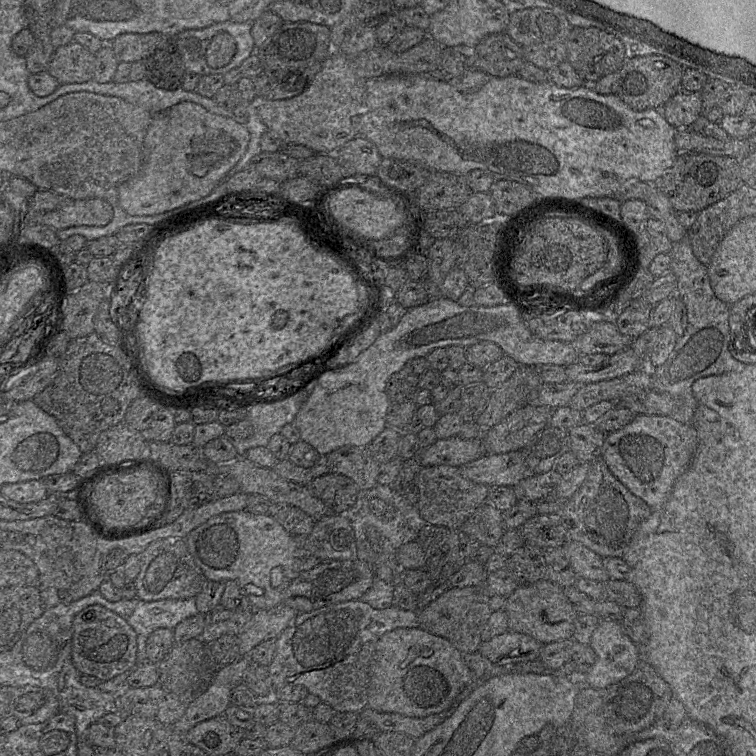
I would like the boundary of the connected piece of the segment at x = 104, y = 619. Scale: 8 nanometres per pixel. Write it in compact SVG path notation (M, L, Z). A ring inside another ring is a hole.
M101 605L79 612L73 621L72 660L81 674L108 681L137 666L137 633L120 615Z

